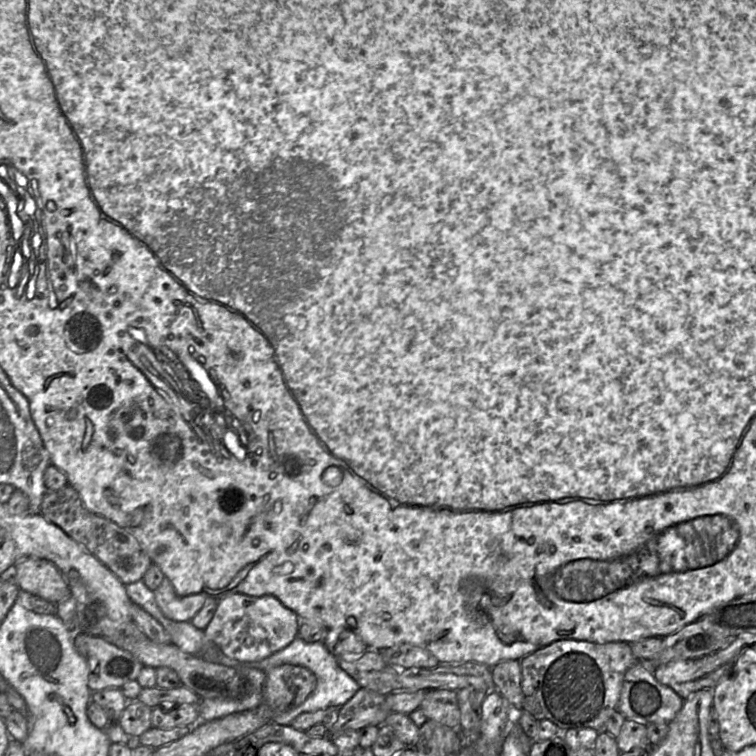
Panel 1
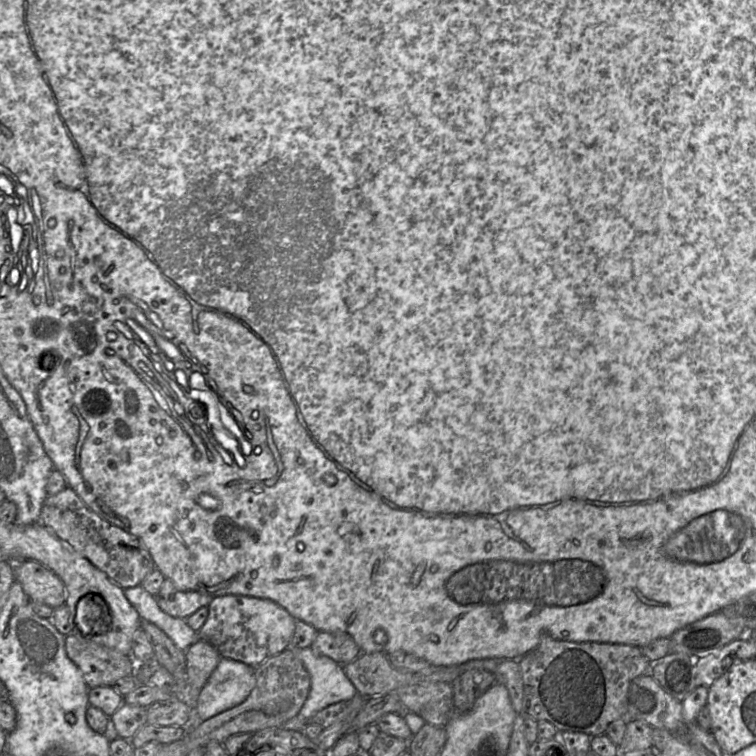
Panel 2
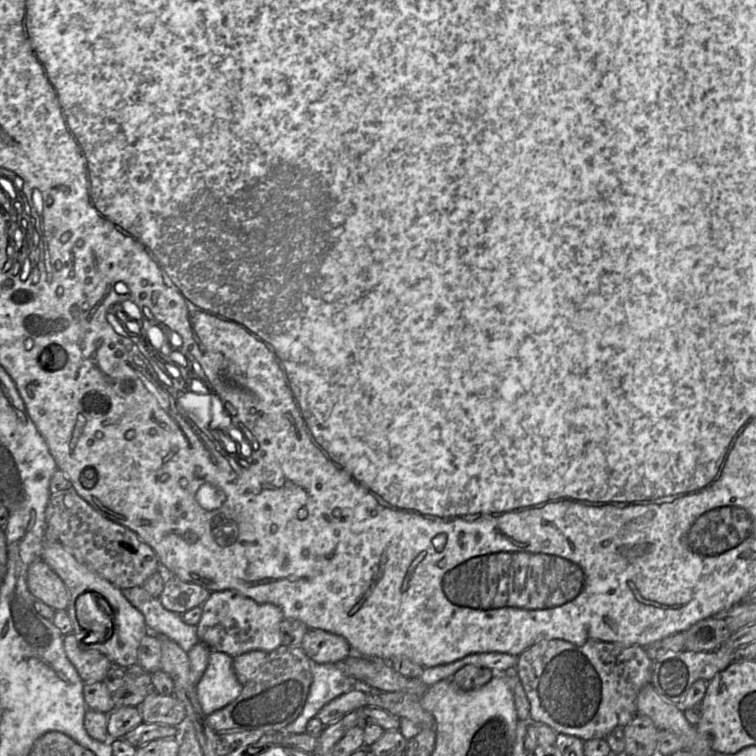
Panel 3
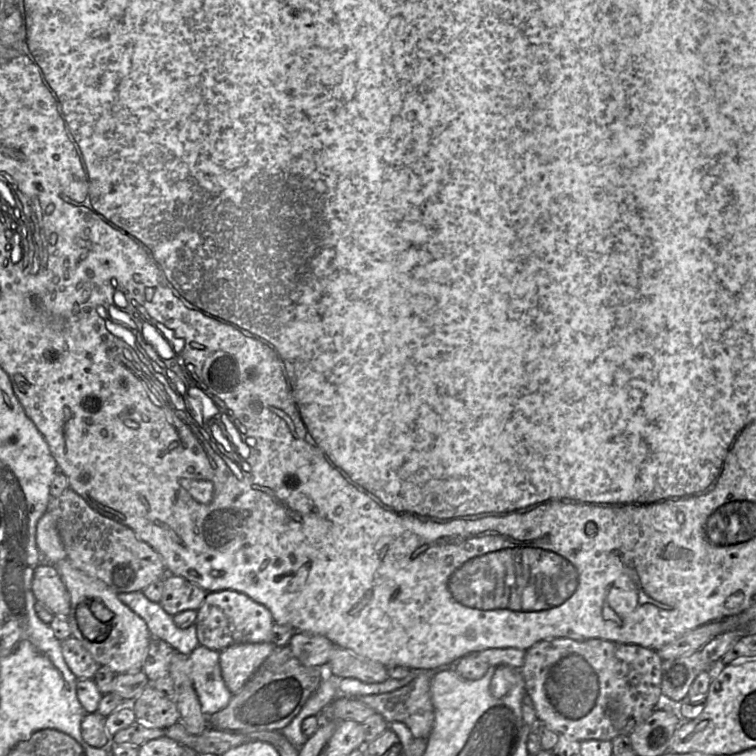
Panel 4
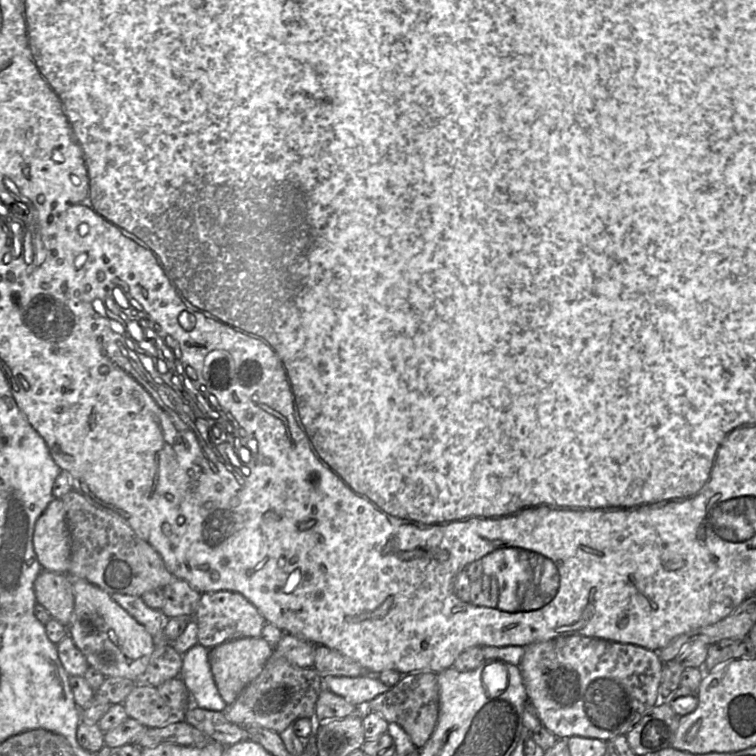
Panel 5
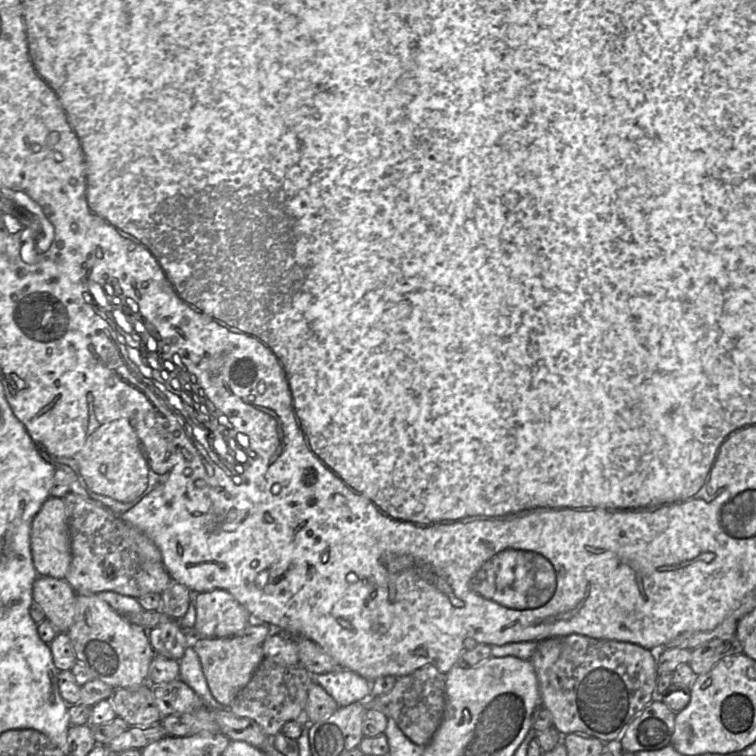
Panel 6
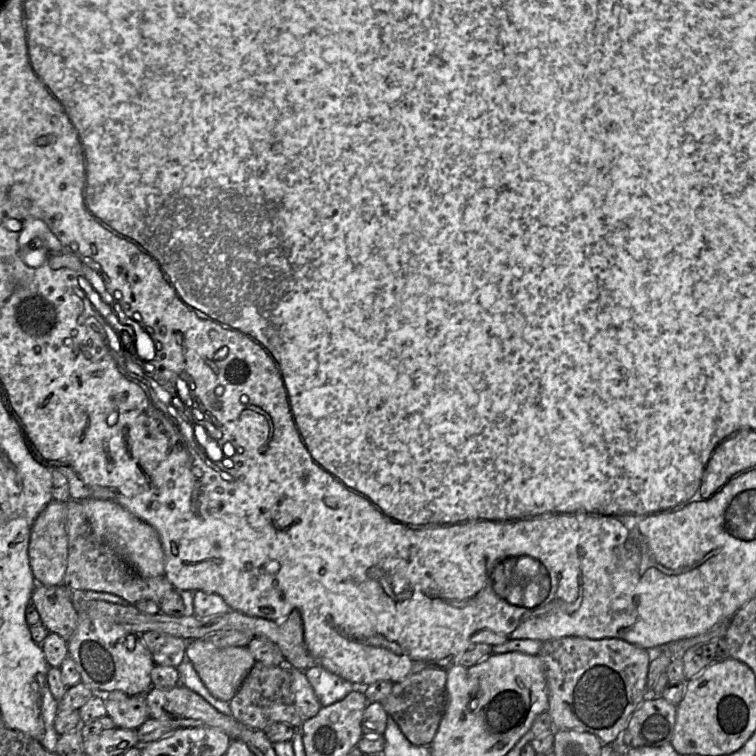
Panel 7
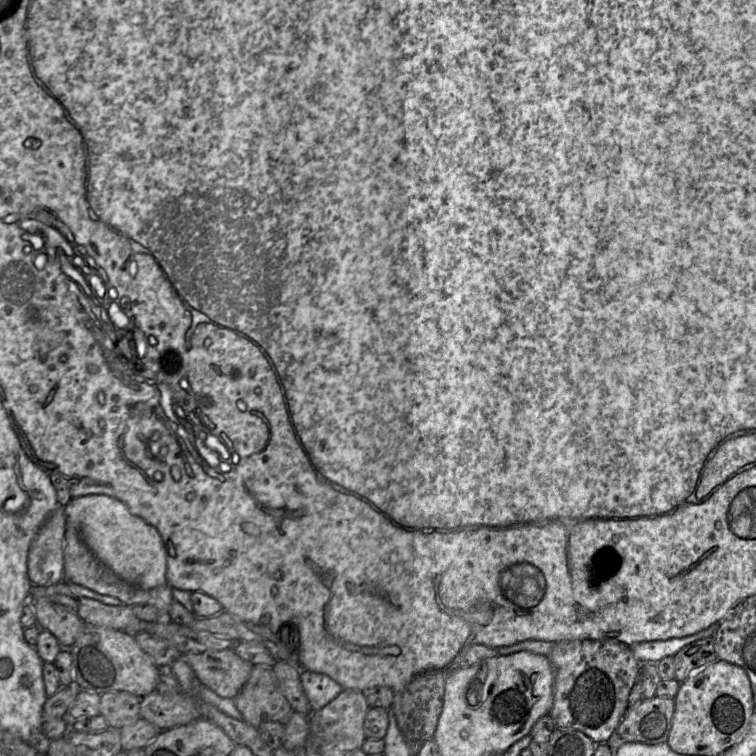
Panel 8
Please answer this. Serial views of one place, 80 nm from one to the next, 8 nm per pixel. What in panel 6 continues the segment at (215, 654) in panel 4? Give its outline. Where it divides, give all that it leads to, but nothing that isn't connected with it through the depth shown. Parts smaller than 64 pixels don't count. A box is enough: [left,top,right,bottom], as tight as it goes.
[178,646,228,710]

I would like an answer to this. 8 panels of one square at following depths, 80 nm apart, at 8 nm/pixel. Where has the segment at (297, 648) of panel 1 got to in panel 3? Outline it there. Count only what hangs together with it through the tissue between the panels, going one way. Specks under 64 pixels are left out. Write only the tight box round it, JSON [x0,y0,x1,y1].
[285,661,352,734]

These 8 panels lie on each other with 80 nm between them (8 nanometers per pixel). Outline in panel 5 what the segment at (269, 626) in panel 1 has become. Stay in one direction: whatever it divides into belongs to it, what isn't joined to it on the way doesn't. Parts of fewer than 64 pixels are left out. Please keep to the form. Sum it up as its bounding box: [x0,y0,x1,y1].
[192,591,265,649]

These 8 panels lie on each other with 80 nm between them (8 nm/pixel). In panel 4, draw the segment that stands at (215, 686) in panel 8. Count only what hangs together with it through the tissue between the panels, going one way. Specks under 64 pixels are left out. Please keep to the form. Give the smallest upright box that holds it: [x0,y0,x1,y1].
[220,642,274,695]

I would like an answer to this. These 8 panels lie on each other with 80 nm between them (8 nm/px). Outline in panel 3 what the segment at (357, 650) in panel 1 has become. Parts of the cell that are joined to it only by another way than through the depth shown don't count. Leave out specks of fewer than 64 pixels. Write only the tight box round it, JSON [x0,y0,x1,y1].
[300,629,353,664]

